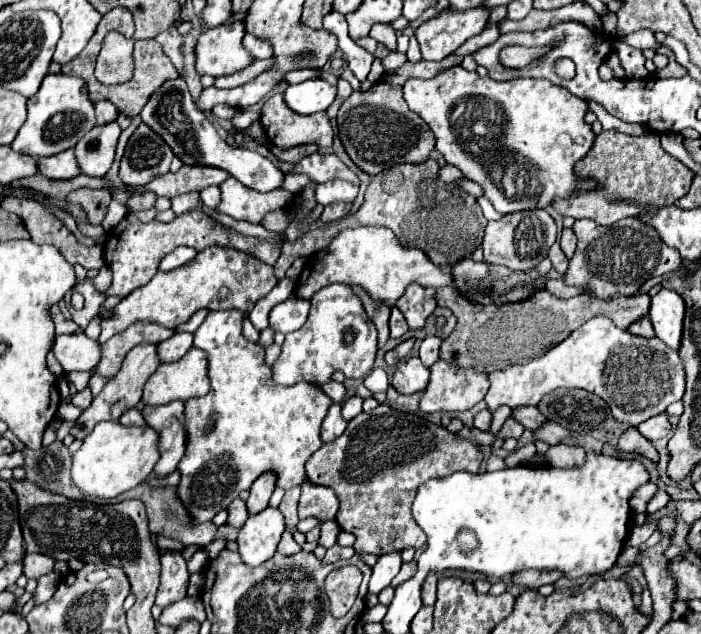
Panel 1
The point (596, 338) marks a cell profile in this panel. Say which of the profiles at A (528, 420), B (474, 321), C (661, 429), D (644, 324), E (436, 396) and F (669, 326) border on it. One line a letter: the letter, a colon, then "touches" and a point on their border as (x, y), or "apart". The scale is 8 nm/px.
A: touches (525, 406)
B: touches (561, 341)
C: touches (651, 417)
D: touches (639, 335)
E: touches (488, 385)
F: touches (665, 343)

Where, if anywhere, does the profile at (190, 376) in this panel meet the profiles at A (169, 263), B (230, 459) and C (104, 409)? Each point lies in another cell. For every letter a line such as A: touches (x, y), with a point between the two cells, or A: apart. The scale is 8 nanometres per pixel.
A: apart
B: touches (207, 373)
C: touches (147, 380)

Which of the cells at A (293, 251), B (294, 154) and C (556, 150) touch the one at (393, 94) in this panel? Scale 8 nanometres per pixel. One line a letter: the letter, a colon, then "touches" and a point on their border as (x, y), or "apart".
A: touches (402, 163)
B: apart
C: touches (420, 116)

